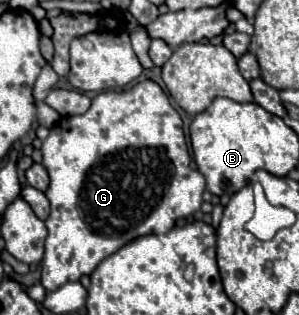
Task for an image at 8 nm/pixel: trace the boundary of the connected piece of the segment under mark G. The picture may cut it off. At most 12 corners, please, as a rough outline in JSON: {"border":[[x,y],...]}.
{"border":[[153,81],[43,141],[41,285],[79,281],[203,203]]}

